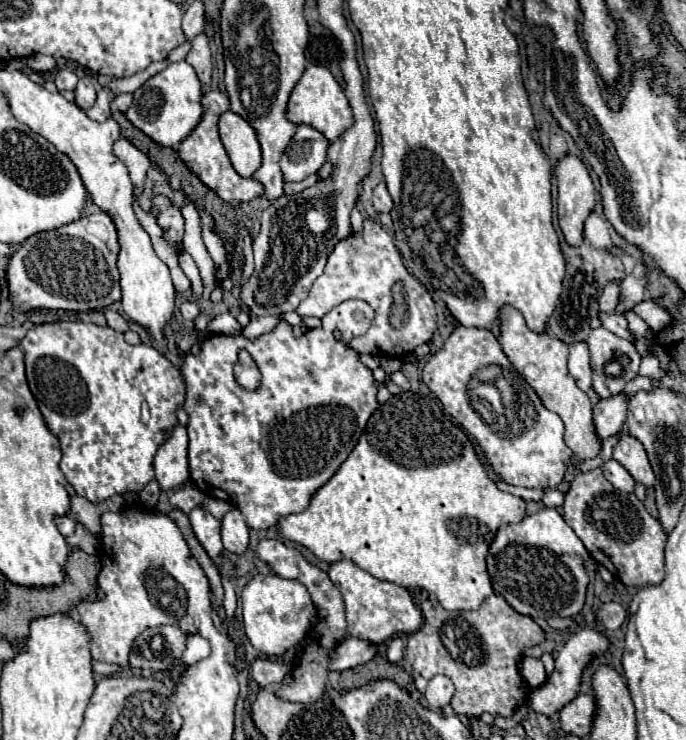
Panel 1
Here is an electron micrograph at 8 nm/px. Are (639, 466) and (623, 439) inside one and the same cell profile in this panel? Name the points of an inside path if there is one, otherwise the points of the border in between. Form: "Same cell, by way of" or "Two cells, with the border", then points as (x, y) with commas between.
Same cell, by way of (633, 446)

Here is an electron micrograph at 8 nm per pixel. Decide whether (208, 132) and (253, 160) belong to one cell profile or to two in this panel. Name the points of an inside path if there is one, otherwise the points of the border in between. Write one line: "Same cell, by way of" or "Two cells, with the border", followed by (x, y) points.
Two cells, with the border (229, 109), (220, 116), (218, 122), (222, 144), (228, 153), (228, 158), (234, 170), (244, 178), (252, 177)

